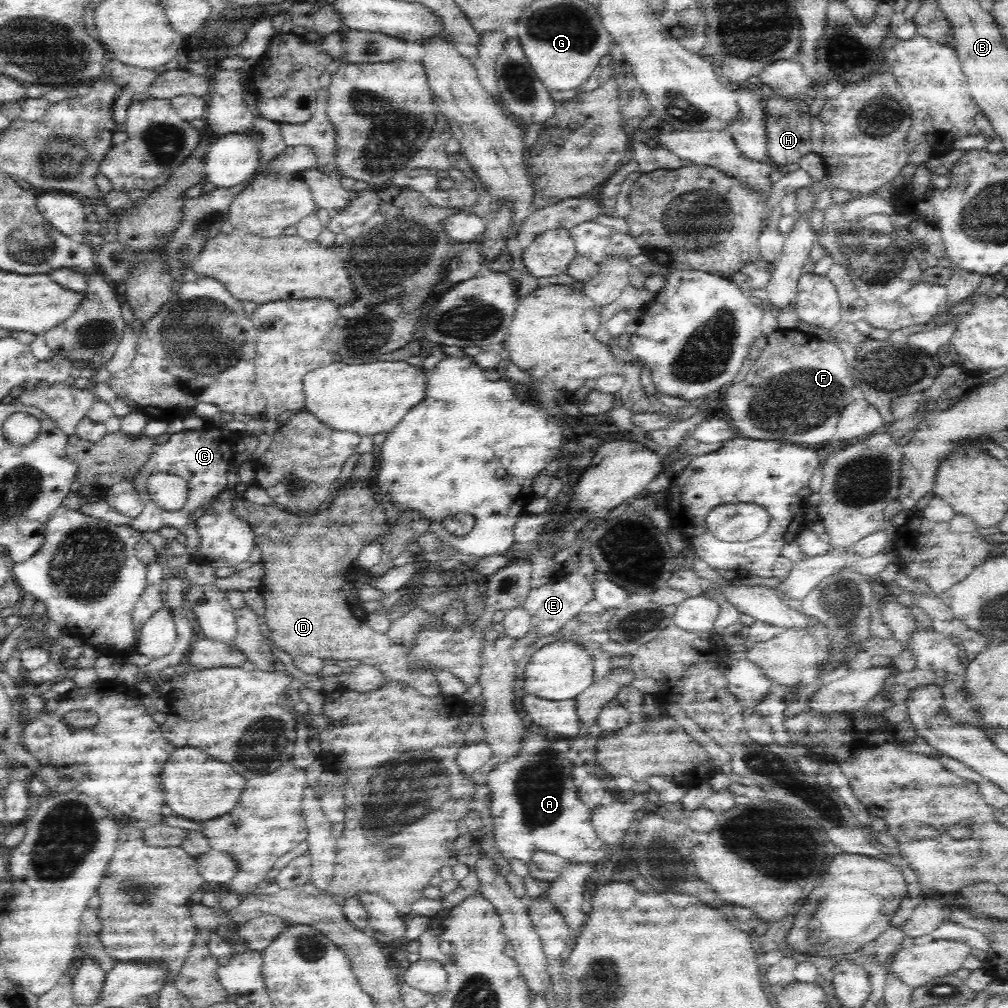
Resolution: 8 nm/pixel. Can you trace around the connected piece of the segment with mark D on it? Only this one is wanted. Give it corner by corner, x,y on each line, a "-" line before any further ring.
372,478
358,484
350,484
349,480
338,492
332,504
307,517
290,513
276,504
263,506
252,504
248,500
234,503
232,513
250,525
254,546
262,555
260,563
264,566
264,578
258,589
265,604
264,618
270,628
270,641
274,651
282,650
292,656
311,654
325,662
358,660
359,664
376,667
388,677
388,680
400,680
414,686
424,696
438,696
442,693
434,672
412,672
408,649
393,643
386,633
379,633
367,623
368,614
354,592
354,578
358,574
354,572
354,568
358,567
357,557
362,546
370,540
382,538
382,534
388,528
384,508
375,495

